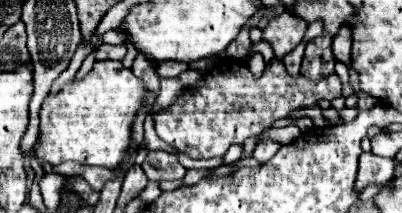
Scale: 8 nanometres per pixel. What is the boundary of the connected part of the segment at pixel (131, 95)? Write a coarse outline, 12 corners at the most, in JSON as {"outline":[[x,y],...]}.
{"outline":[[122,62],[44,98],[40,164],[118,168],[148,90]]}

